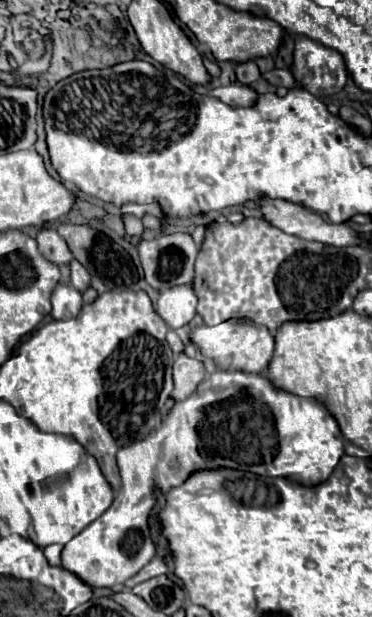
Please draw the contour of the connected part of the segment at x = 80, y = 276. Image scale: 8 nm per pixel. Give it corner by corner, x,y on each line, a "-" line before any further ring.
73,260
69,266
71,266
71,284
73,284
79,292
85,292
87,288
91,288
93,278
89,276
87,268
81,266
77,260

